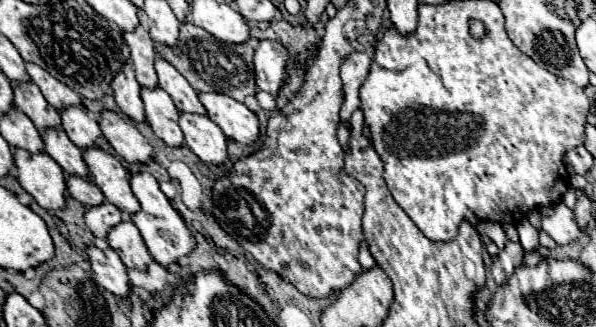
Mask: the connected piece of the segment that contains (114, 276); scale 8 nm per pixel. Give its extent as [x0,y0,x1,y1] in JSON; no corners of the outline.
[85,246,131,296]

